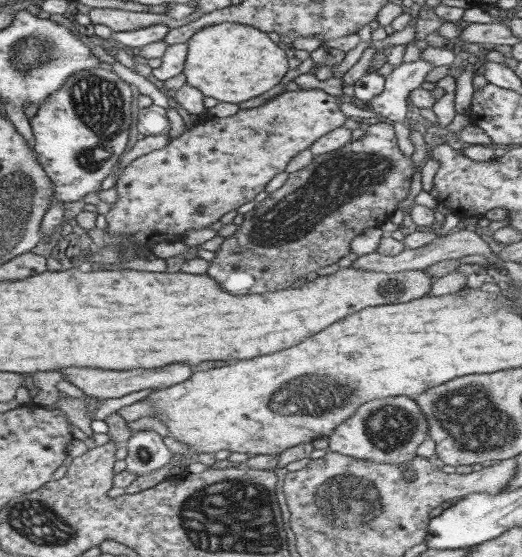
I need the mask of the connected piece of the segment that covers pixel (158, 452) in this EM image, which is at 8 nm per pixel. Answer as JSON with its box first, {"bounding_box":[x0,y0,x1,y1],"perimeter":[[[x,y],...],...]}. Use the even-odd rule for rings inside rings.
{"bounding_box":[125,431,174,477],"perimeter":[[[153,431],[134,433],[125,445],[128,449],[126,470],[138,477],[166,466],[174,458],[162,436]]]}

